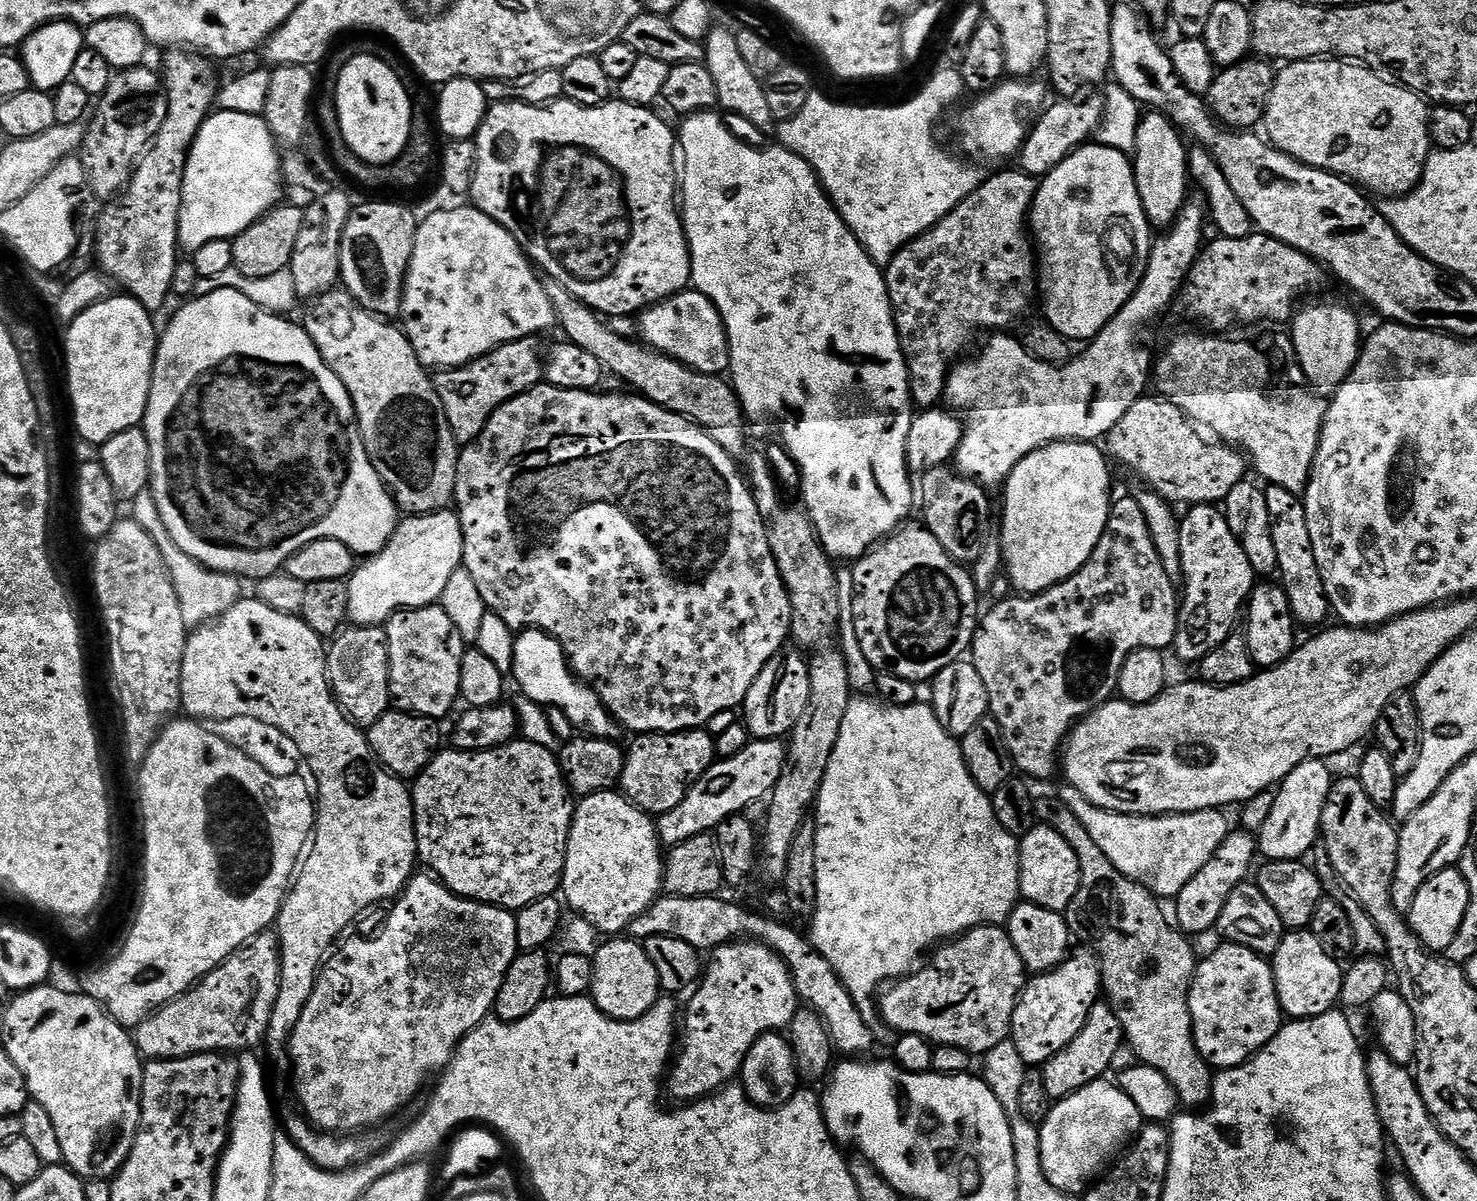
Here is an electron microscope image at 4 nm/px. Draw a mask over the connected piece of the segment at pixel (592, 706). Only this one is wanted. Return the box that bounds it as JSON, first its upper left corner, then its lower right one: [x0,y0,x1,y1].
[511,628,618,740]

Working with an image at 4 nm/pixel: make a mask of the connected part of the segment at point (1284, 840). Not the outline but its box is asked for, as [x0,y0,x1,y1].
[1258,758,1334,861]

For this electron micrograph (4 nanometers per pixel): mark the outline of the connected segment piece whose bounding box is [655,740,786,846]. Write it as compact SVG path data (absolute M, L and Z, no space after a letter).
M752 740L734 758L717 759L698 783L688 789L686 798L666 814L655 817L656 832L664 846L681 844L695 836L711 833L723 820L741 815L751 804L772 793L784 769L786 748L780 740Z

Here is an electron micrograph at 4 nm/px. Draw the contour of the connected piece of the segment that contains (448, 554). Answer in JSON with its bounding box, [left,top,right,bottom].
[348,510,464,626]

